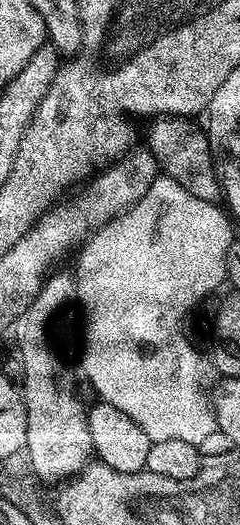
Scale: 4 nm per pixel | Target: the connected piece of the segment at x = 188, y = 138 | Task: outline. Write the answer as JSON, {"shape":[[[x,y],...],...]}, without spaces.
{"shape":[[[158,116],[151,121],[148,128],[147,151],[156,160],[157,169],[169,176],[178,186],[183,186],[194,194],[194,198],[211,200],[221,199],[220,177],[216,175],[216,161],[212,159],[212,147],[208,141],[207,131],[196,125],[195,119],[186,116]]]}

